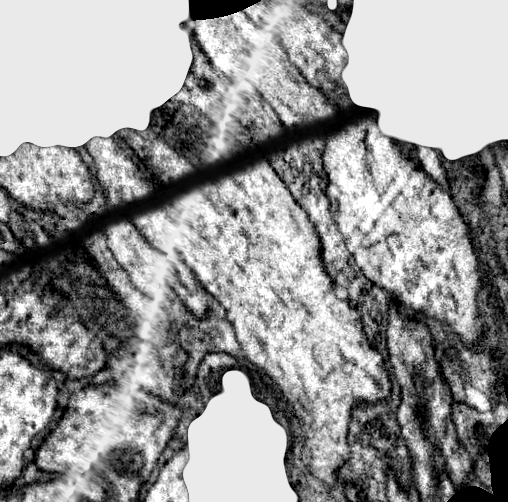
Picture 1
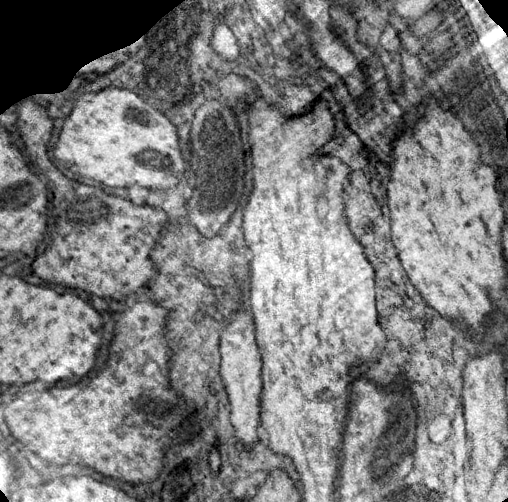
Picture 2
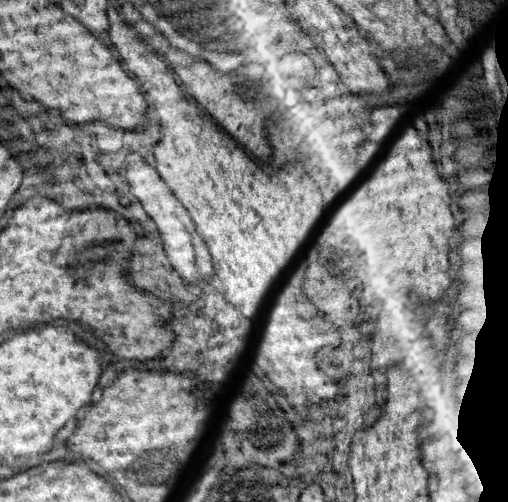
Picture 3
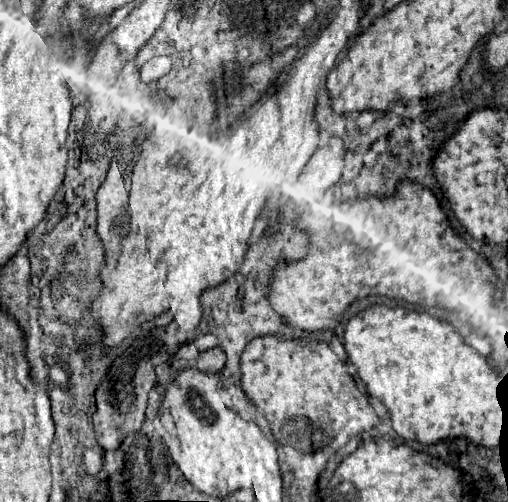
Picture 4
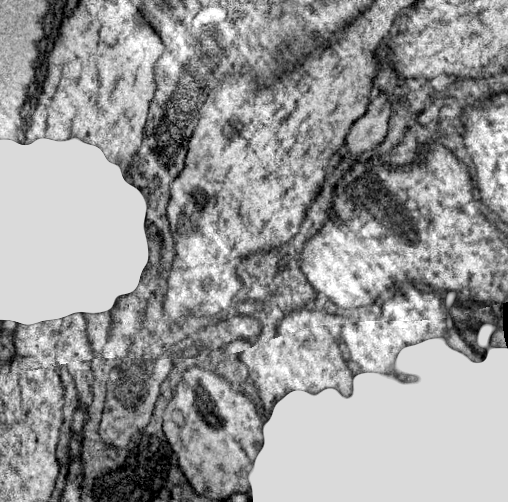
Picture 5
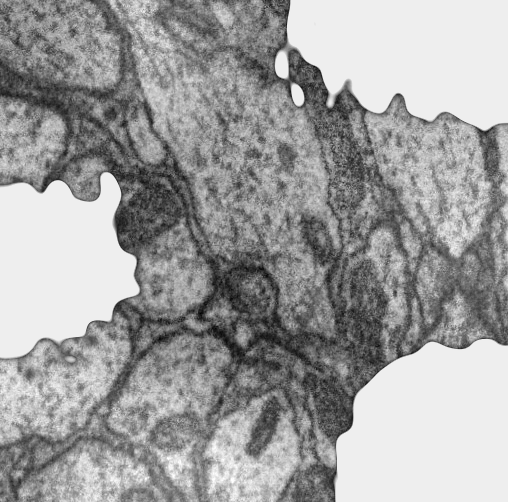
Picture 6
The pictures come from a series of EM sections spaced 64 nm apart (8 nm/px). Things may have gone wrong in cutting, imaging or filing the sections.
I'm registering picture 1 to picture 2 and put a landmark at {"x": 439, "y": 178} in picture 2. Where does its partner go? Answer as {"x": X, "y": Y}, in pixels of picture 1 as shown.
{"x": 416, "y": 245}

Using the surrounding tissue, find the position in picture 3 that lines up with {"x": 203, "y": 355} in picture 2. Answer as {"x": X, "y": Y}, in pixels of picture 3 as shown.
{"x": 160, "y": 282}

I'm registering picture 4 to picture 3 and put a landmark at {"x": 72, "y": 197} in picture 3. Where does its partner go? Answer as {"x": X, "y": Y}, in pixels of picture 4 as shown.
{"x": 391, "y": 192}

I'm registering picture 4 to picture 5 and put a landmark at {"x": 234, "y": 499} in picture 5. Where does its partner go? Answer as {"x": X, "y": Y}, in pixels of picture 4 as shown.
{"x": 231, "y": 490}

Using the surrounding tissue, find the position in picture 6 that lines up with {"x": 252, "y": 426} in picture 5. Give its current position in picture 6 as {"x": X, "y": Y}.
{"x": 209, "y": 450}

